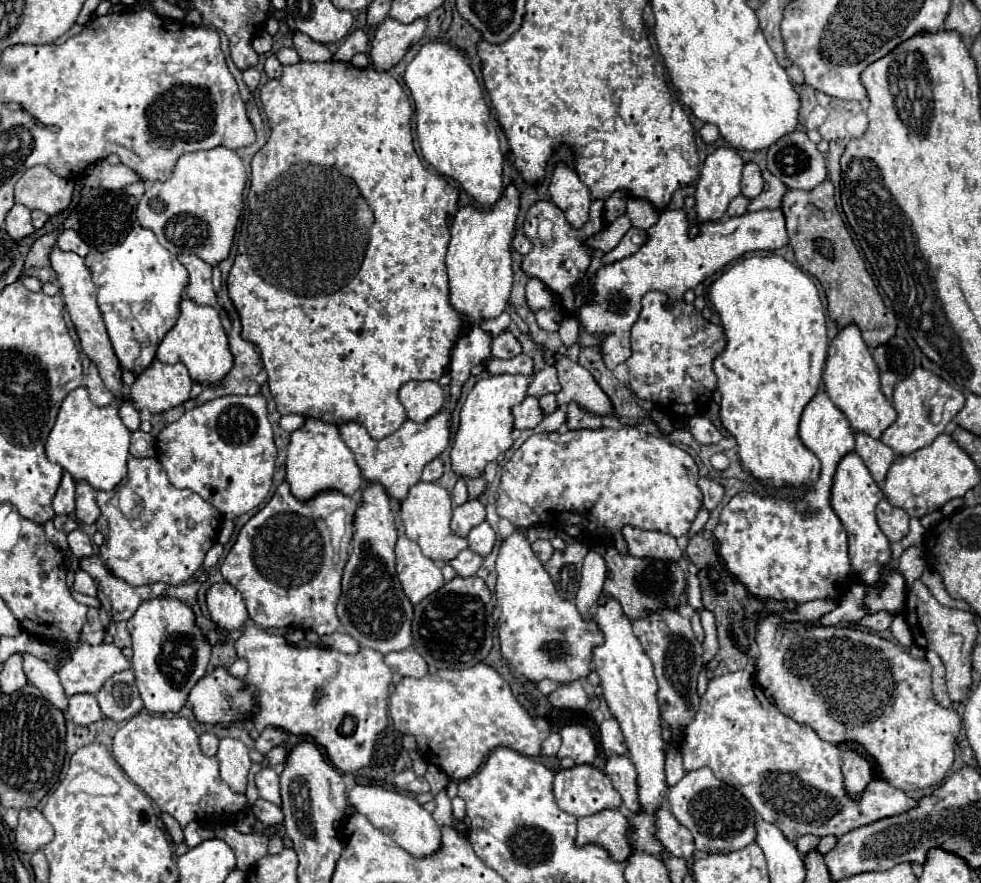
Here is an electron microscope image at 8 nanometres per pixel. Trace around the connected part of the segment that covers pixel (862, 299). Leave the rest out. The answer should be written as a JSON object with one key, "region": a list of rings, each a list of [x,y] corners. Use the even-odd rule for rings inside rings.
{"region":[[[823,181],[821,185],[817,185],[809,191],[787,191],[785,199],[781,203],[781,209],[787,219],[787,233],[789,233],[789,241],[791,241],[797,263],[805,271],[815,275],[825,289],[829,317],[837,323],[837,327],[857,323],[861,327],[863,339],[869,347],[887,343],[895,335],[895,329],[897,329],[895,315],[885,307],[871,275],[865,269],[865,263],[863,263],[857,247],[851,241],[851,235],[847,233],[847,227],[837,211],[835,199],[833,199],[831,181]],[[817,239],[823,239],[831,245],[831,249],[833,249],[831,259],[817,251],[817,245],[815,245]]]}

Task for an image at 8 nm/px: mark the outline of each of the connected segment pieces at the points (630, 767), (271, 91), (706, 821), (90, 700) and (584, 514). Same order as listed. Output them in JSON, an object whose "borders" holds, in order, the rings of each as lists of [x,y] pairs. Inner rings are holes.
{"borders":[[[[611,755],[607,759],[607,767],[605,773],[609,775],[609,779],[613,781],[613,787],[619,791],[623,807],[629,813],[637,813],[641,809],[639,805],[639,787],[637,787],[637,771],[635,765],[631,763],[629,757],[619,757],[619,755]]],[[[299,61],[297,65],[283,67],[283,75],[279,79],[269,79],[261,87],[261,103],[271,125],[271,137],[255,153],[251,161],[251,187],[247,193],[247,207],[241,217],[237,257],[227,277],[229,297],[233,299],[243,323],[241,337],[259,347],[263,365],[269,375],[269,389],[281,415],[297,413],[303,417],[323,419],[325,423],[333,425],[357,421],[367,429],[367,433],[373,439],[383,439],[393,431],[397,431],[401,423],[407,419],[407,413],[397,399],[399,387],[409,379],[437,381],[449,369],[449,355],[453,343],[465,329],[457,311],[449,305],[449,285],[445,269],[445,253],[449,245],[449,217],[453,217],[457,211],[459,189],[453,187],[439,173],[433,173],[421,165],[413,149],[413,135],[411,135],[413,109],[409,97],[387,71],[377,71],[373,67],[357,69],[351,63],[343,61],[327,61],[327,63]],[[345,265],[349,273],[343,275],[341,271]]],[[[709,767],[685,773],[685,777],[669,789],[669,807],[675,819],[685,825],[699,851],[731,853],[755,841],[755,811],[751,803],[731,785],[719,781]]],[[[79,693],[79,695],[71,695],[69,697],[69,715],[75,723],[81,723],[81,725],[89,725],[89,723],[95,723],[97,719],[101,719],[101,709],[99,709],[99,703],[95,699],[95,695],[91,693]]],[[[621,427],[621,429],[579,429],[579,431],[567,431],[565,435],[561,433],[537,433],[537,435],[531,435],[515,453],[513,457],[503,465],[503,475],[501,475],[501,485],[499,485],[499,497],[497,497],[497,513],[499,517],[505,517],[509,519],[515,527],[521,527],[521,529],[527,529],[531,525],[537,525],[537,523],[543,523],[543,525],[557,525],[563,521],[563,509],[565,509],[565,523],[567,525],[575,525],[575,523],[581,523],[583,525],[583,533],[581,533],[581,541],[585,545],[615,545],[617,551],[621,553],[627,553],[627,547],[625,547],[625,541],[621,539],[621,527],[625,523],[633,523],[633,527],[645,527],[645,529],[651,529],[651,531],[661,531],[661,533],[667,533],[667,535],[673,535],[675,539],[683,537],[689,533],[691,529],[691,523],[695,521],[701,505],[703,505],[703,493],[701,489],[697,487],[697,481],[699,481],[699,469],[697,469],[697,463],[695,459],[683,451],[681,447],[669,443],[667,439],[663,437],[655,437],[655,435],[649,435],[649,433],[643,433],[643,431],[637,431],[635,427]]]]}

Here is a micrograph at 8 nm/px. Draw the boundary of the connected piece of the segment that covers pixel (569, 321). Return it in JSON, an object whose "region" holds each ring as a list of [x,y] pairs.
{"region":[[[565,318],[558,330],[559,336],[565,346],[571,346],[578,340],[580,326],[574,318]]]}

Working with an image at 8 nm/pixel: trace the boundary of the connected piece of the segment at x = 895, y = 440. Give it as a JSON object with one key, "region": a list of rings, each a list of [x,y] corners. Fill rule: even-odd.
{"region":[[[919,367],[901,383],[897,383],[895,393],[893,393],[893,407],[897,409],[897,419],[883,431],[881,441],[889,445],[895,451],[895,455],[909,455],[933,443],[933,439],[945,431],[945,425],[961,411],[963,403],[965,403],[965,397],[961,395],[961,391],[953,389],[949,383],[941,381],[937,375]],[[933,399],[941,399],[941,405],[943,405],[939,419],[933,419],[931,411],[927,409],[927,403]]]}

